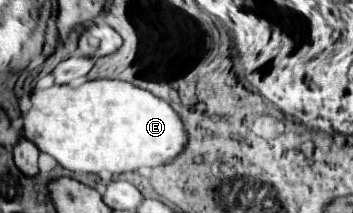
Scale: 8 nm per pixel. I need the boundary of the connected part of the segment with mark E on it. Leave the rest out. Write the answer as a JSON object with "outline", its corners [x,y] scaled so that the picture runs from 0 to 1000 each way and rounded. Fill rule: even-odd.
{"outline":[[[244,376],[227,404],[153,394],[142,413],[96,413],[85,469],[85,516],[62,535],[62,610],[74,620],[74,648],[85,648],[113,714],[153,732],[170,779],[204,808],[312,808],[329,826],[391,789],[431,789],[504,732],[527,685],[527,610],[487,498],[419,423],[385,413],[351,376]]]}

